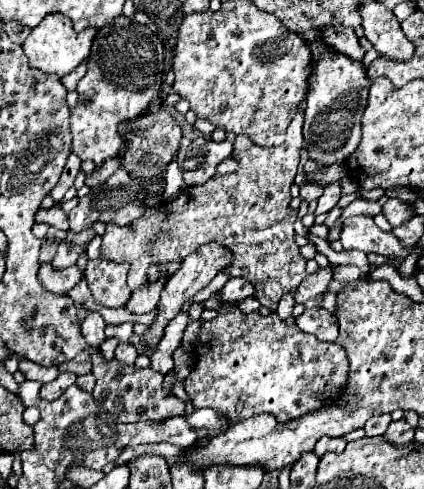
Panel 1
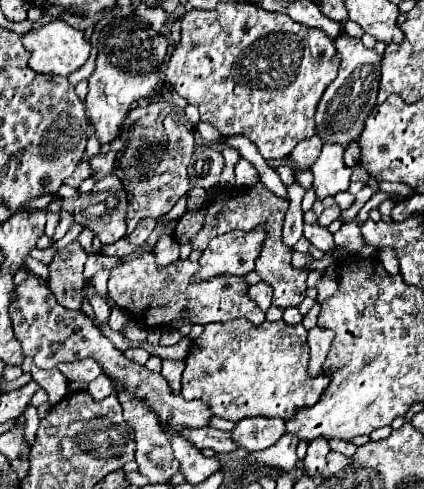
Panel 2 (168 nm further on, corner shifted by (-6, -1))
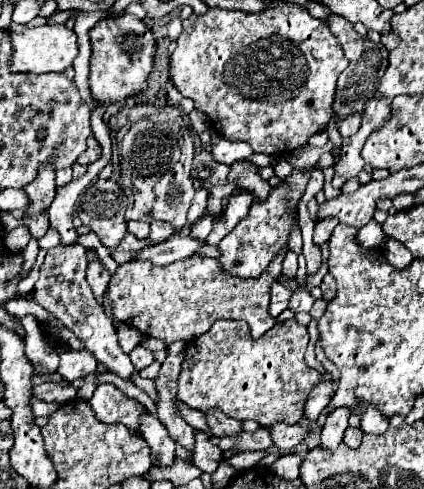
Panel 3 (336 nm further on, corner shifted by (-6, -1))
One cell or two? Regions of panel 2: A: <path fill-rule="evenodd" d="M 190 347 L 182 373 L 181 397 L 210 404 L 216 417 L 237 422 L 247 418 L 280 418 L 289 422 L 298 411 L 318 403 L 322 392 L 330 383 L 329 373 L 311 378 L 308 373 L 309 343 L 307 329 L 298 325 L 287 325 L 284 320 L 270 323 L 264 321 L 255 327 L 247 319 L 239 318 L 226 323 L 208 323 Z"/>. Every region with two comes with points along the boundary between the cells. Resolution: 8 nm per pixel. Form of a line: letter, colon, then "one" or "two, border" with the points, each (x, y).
A: one

